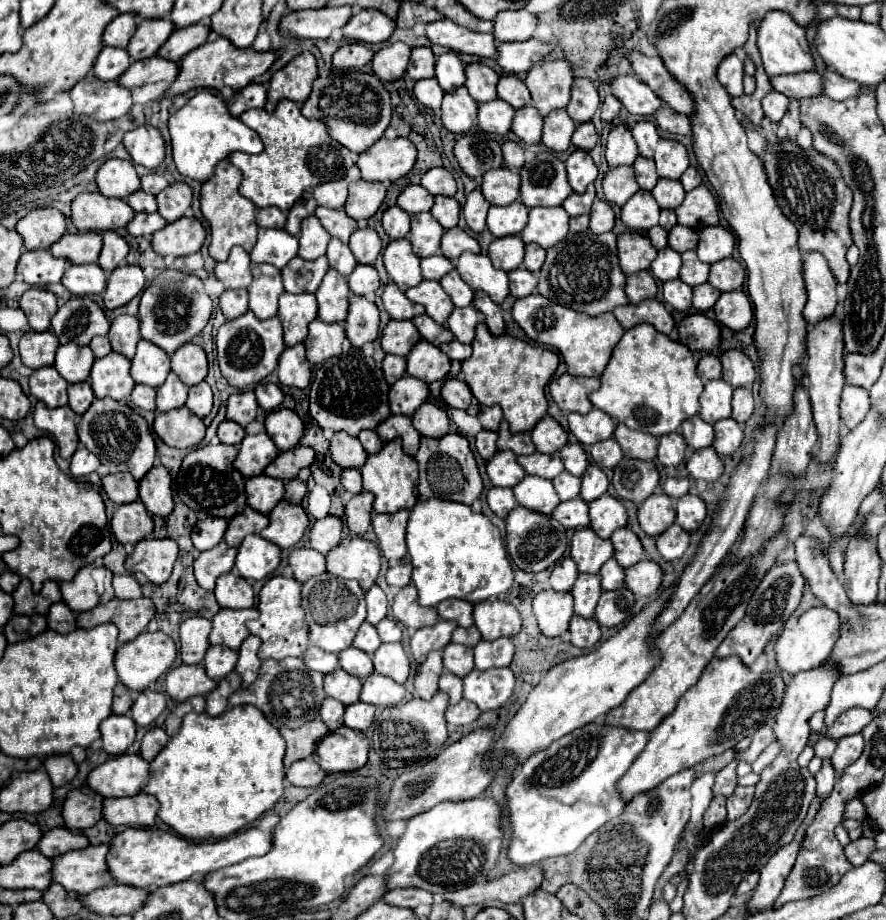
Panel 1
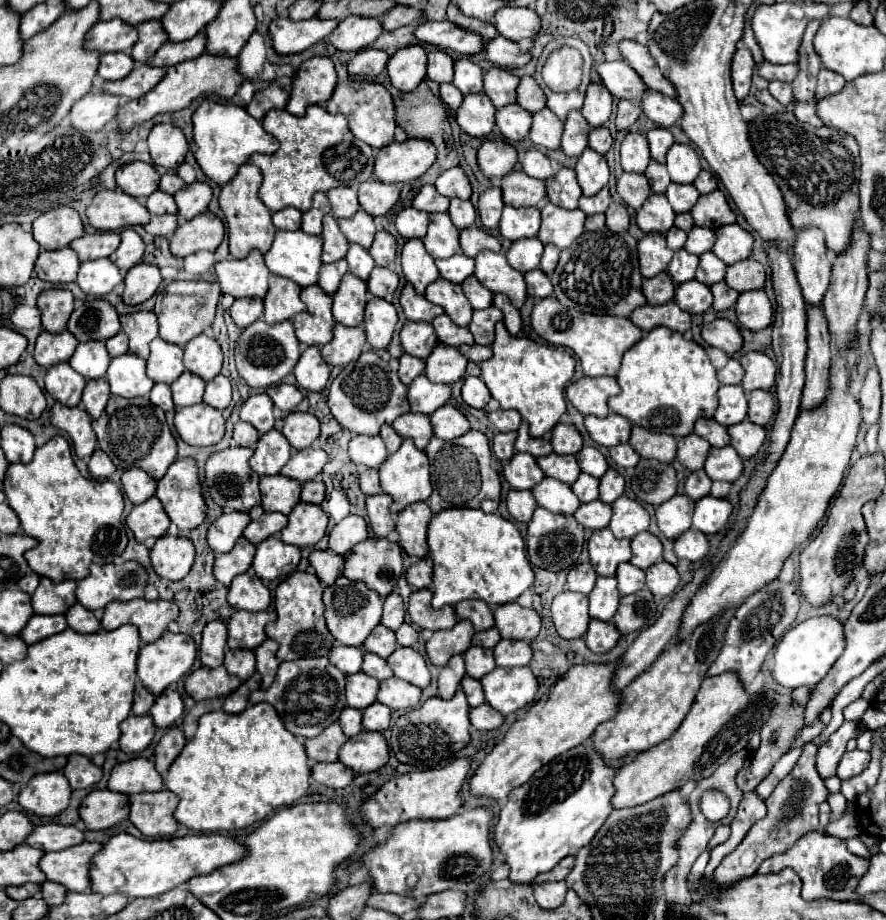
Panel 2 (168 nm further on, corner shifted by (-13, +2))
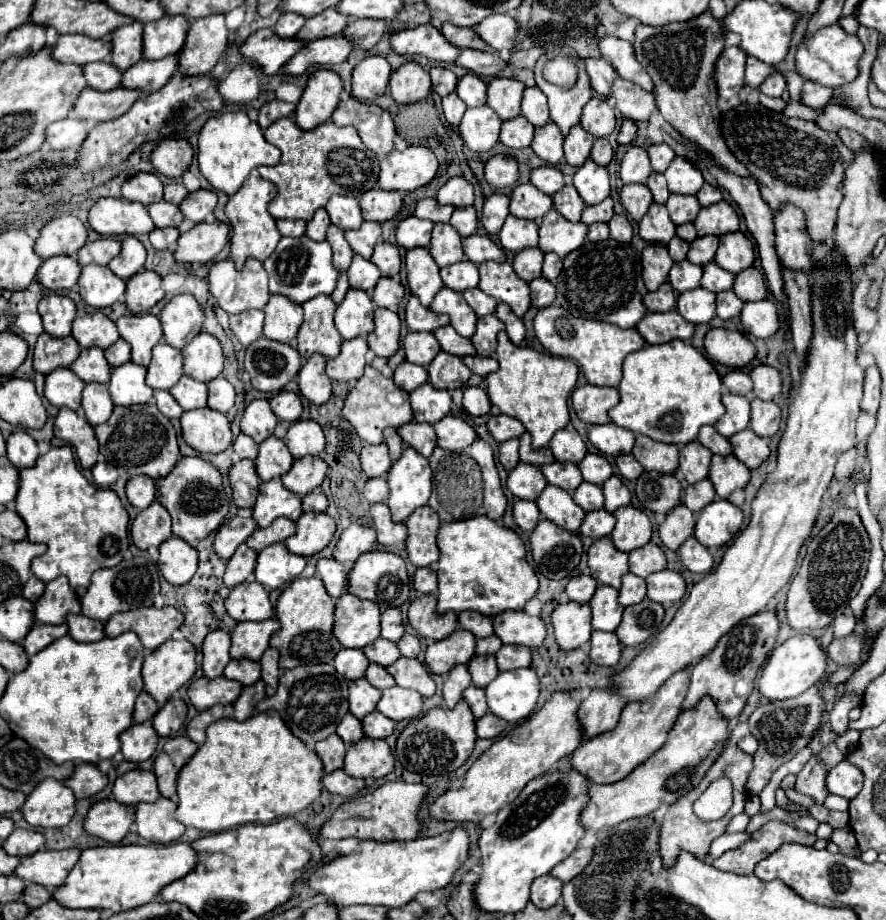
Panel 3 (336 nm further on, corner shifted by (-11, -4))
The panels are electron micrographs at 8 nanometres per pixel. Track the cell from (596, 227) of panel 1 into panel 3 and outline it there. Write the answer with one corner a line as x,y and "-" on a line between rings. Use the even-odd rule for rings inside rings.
614,215
608,225
610,225
610,237
614,241
630,243
630,239
632,239
632,225
630,225
626,215

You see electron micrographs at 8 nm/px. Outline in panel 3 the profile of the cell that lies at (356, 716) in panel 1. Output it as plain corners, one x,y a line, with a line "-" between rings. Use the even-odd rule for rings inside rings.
374,711
374,713
368,713
368,715
362,719
362,729
364,729
364,735
366,735
366,737
384,739
384,737
392,735
392,731
394,731
394,721
388,719
386,715
382,715
380,711

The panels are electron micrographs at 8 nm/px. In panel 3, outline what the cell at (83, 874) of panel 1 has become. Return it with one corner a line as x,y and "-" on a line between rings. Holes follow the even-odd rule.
64,849
64,851
38,851
16,867
16,877
26,883
38,883
46,889
56,889
64,885
68,873
76,865
80,857
80,849

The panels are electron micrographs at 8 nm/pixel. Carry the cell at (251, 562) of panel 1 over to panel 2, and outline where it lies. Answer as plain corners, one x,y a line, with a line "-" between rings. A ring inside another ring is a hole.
268,537
256,547
254,571
262,581
272,581
276,577
288,577
296,571
300,563
300,547
286,545
278,537

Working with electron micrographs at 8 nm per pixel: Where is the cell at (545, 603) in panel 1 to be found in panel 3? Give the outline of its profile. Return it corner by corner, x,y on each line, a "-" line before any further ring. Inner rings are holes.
564,603
552,613
554,637
562,649
576,649
586,643
592,635
590,627
590,605
584,603

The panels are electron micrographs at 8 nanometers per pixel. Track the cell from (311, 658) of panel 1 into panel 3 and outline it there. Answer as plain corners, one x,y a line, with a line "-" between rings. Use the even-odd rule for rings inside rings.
340,649
340,653
336,653
334,657
336,671
342,673
350,681
364,677
364,671
368,665
370,661
364,657
360,649

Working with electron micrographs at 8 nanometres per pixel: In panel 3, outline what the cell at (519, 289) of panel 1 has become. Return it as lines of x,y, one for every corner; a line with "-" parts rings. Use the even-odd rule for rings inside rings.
538,277
536,281
530,283
530,291
532,291
532,305
542,309
552,305
554,297
556,297
556,289
552,283
548,283
544,277

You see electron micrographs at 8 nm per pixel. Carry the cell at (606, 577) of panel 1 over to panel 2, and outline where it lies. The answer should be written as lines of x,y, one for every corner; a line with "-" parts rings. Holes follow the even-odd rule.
622,563
622,565
618,565
616,579
618,579
620,595
632,595
644,587
646,573
642,569
634,567
632,563

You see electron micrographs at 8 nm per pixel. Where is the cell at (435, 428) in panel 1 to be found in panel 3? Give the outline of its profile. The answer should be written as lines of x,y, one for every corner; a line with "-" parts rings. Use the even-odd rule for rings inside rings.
454,415
444,417
444,421
438,421
434,425
434,431
438,435
438,447
448,451
462,451
476,439
476,431
466,421

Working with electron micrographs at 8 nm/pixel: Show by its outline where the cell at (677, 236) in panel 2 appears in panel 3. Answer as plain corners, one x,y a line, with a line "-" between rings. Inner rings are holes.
672,237
672,241
668,243
668,251
670,251
670,257
678,263
682,259
686,259
686,253
688,253
688,243
682,241
680,237

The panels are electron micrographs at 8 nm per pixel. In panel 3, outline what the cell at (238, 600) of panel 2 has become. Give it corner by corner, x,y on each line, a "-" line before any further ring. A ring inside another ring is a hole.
256,581
236,585
226,599
226,609
236,621
264,621
274,615
268,591

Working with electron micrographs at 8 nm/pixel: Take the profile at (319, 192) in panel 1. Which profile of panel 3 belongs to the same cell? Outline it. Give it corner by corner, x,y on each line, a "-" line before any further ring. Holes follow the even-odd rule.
336,195
336,197
332,197
328,201
326,211
328,211
332,223
336,227
340,227
342,231
346,231
346,229
358,229
362,225
362,221
364,221
356,197

